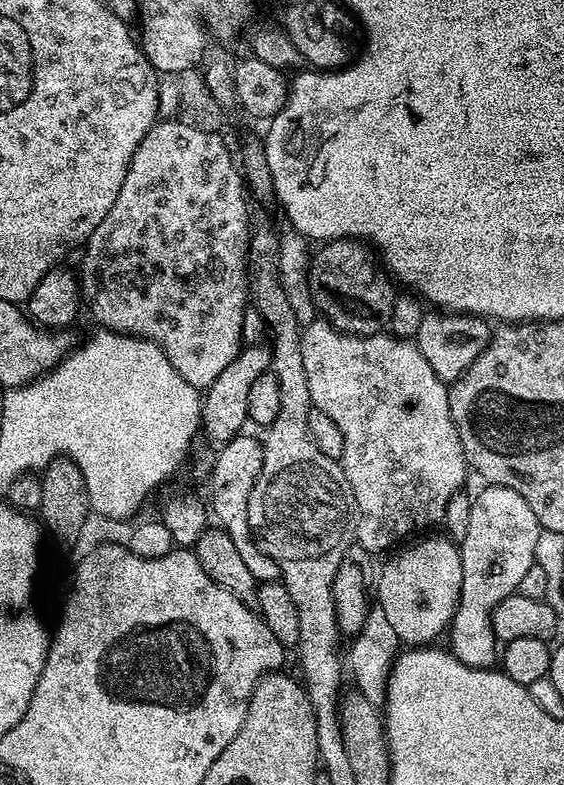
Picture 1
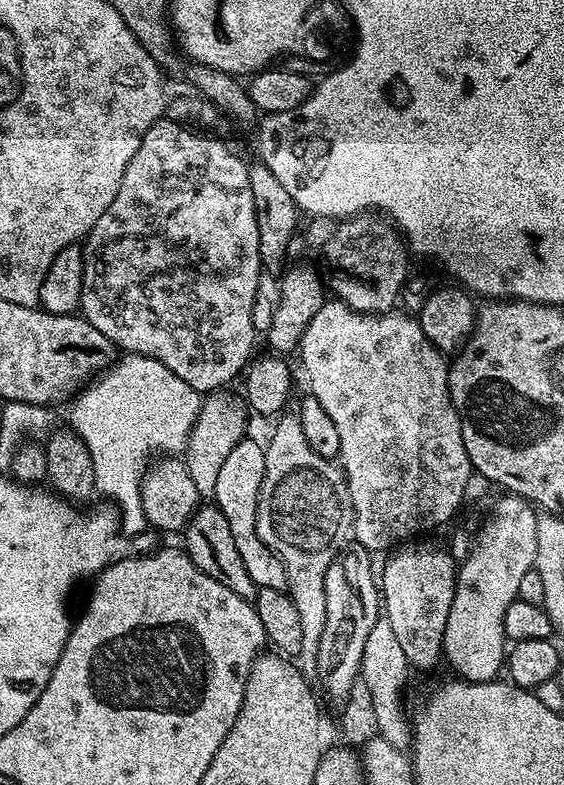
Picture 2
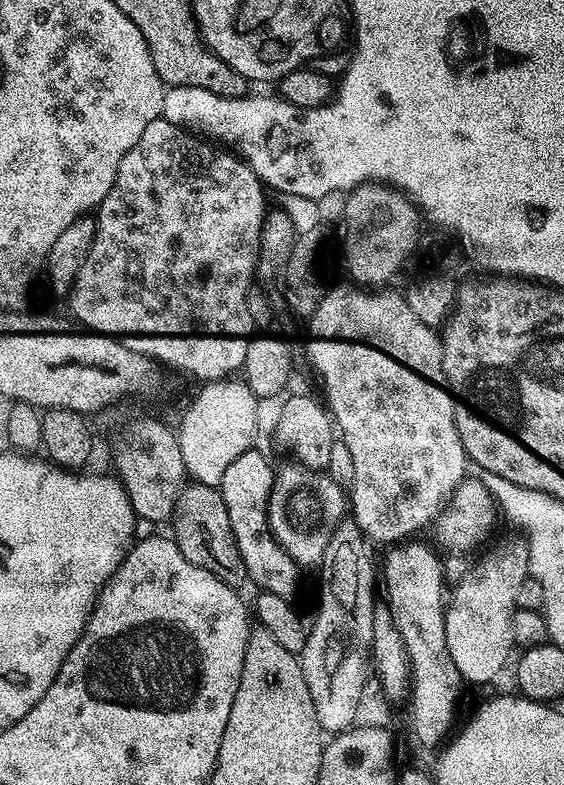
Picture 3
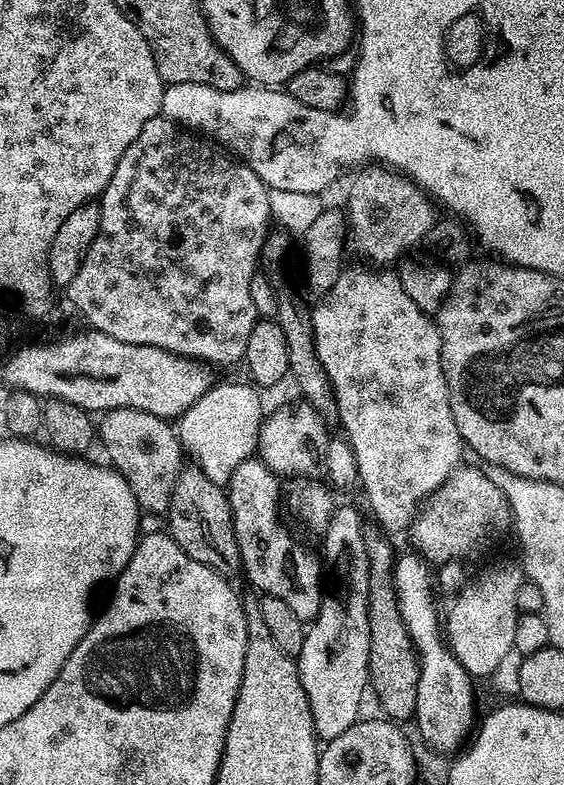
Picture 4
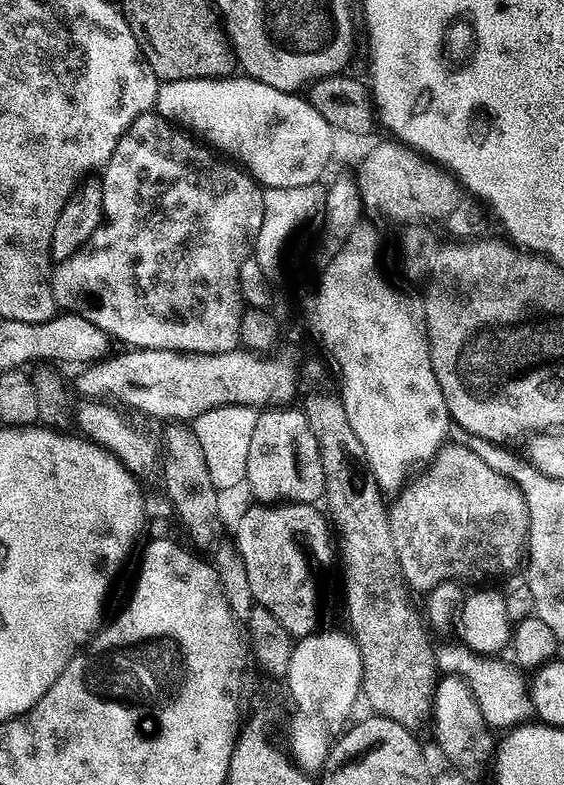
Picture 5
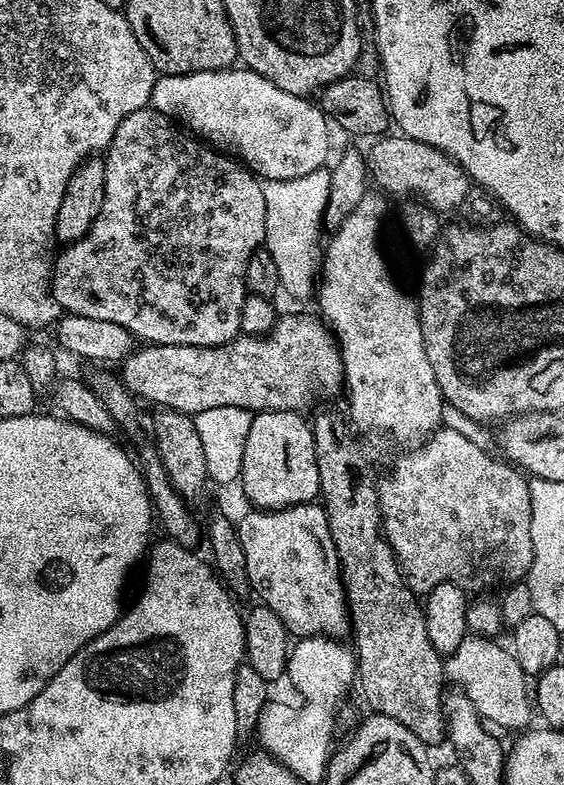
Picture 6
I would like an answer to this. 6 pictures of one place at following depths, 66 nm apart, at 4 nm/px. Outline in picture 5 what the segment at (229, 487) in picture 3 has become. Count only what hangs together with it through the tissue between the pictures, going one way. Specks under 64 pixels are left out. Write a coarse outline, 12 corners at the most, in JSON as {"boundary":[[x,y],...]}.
{"boundary":[[256,504],[234,543],[257,605],[317,631],[332,564],[316,504]]}

